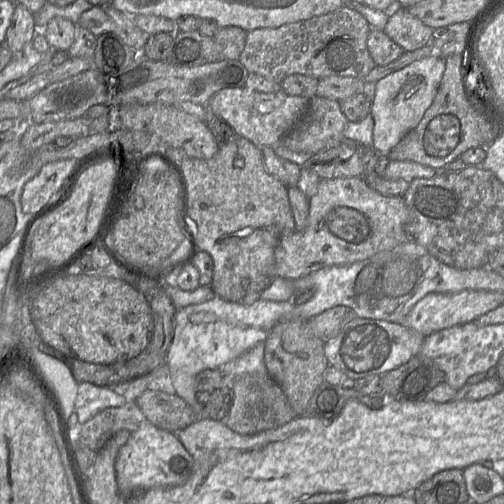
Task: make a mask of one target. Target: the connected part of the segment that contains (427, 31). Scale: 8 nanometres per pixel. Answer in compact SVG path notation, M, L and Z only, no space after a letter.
M407 9L391 10L382 29L404 51L414 51L433 41L434 29L411 15Z

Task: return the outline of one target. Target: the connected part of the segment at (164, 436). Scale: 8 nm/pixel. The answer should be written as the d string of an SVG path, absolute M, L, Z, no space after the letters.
M144 420L120 448L115 472L118 492L128 499L140 491L155 487L174 487L184 484L193 471L193 458L177 435Z

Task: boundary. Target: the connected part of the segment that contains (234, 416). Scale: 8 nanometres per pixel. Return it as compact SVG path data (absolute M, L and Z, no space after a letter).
M248 373L234 378L231 386L231 406L224 424L241 435L254 435L276 429L296 418L282 388L266 374Z

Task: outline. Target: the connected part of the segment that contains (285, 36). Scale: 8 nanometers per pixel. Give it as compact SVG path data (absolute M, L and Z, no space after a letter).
M341 7L277 28L246 31L246 44L240 61L249 73L279 83L291 74L304 74L316 79L327 76L362 78L376 66L367 48L370 31L370 24L360 13L349 7Z

